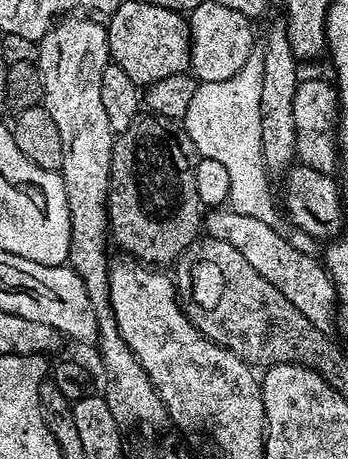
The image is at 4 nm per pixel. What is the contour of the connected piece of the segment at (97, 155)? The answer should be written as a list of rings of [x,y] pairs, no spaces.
[[[65,17],[53,24],[53,28],[40,40],[37,49],[37,68],[43,77],[43,105],[47,113],[51,113],[51,121],[59,129],[59,137],[63,137],[63,161],[60,176],[67,189],[67,205],[71,213],[71,245],[69,246],[68,266],[83,281],[87,289],[87,297],[91,297],[91,305],[97,318],[96,350],[101,350],[101,363],[105,366],[105,388],[103,394],[111,414],[122,429],[129,429],[132,423],[146,423],[149,427],[161,427],[170,422],[169,411],[164,401],[153,388],[153,382],[147,377],[143,365],[131,353],[127,341],[123,341],[123,333],[119,333],[119,325],[115,321],[115,313],[109,304],[109,166],[113,156],[113,140],[115,132],[111,129],[111,121],[107,121],[107,112],[103,110],[103,96],[99,89],[101,71],[111,61],[109,58],[109,32],[104,22],[93,17]]]

